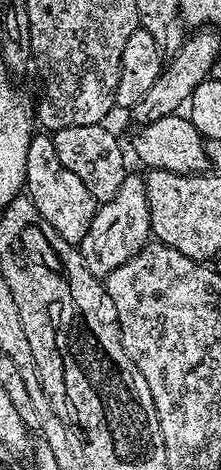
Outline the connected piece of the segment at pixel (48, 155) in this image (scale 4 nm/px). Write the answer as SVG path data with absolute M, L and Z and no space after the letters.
M37 134L32 137L25 174L27 178L25 194L33 202L33 206L41 210L41 218L45 218L45 222L49 222L53 230L57 230L62 243L78 246L89 230L97 202L93 194L89 194L88 188L81 186L81 178L77 178L73 170L65 167L61 158L57 158L55 142L50 135Z

